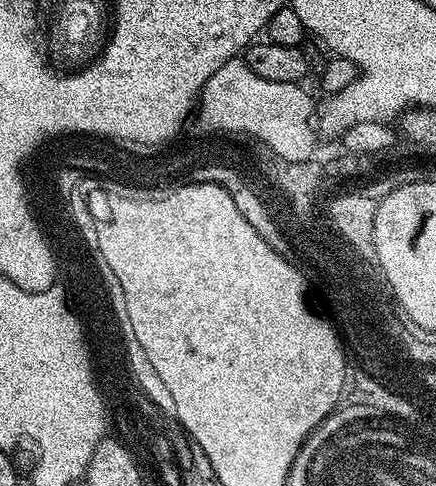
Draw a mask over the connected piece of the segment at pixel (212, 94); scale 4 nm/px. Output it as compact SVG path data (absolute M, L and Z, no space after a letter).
M240 56L232 57L219 71L209 89L205 89L205 113L209 113L209 121L213 125L225 125L225 129L249 129L249 133L257 133L257 137L265 137L277 153L285 153L285 157L305 157L309 153L309 132L315 129L315 105L313 97L305 90L304 84L275 83L275 79L263 79L263 75L255 75L251 67Z

